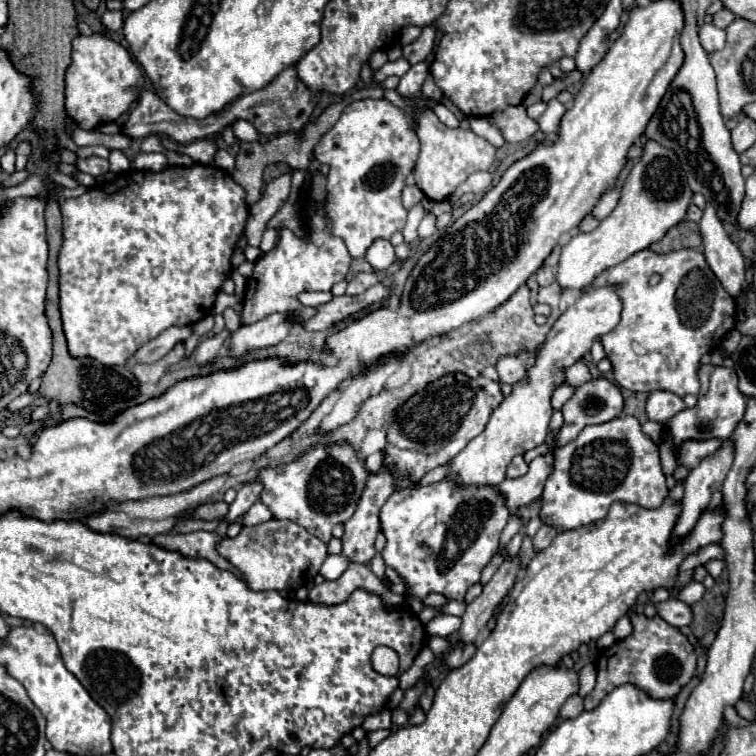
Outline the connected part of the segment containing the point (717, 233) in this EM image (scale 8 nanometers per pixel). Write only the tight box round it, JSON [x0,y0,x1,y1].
[699,207,745,297]

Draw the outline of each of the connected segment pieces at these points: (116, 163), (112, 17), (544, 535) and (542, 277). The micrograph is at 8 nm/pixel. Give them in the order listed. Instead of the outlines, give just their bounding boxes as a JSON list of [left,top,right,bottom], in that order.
[[109,149,131,173],[101,10,124,31],[533,525,559,551],[537,265,557,285]]

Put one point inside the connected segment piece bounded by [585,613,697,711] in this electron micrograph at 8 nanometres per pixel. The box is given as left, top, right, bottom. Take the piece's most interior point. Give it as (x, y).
(656, 657)

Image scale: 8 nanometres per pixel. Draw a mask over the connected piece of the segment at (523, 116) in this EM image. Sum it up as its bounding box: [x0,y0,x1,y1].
[489,105,539,143]

